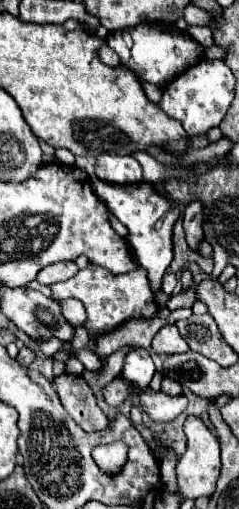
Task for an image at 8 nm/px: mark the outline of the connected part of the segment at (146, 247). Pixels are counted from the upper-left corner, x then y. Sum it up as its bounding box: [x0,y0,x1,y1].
[92,177,180,291]

